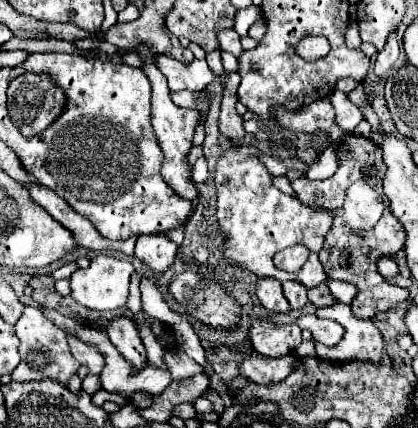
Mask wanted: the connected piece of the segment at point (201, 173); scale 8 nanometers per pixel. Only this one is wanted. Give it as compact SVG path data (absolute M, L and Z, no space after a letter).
M200 157L200 159L192 165L192 179L194 179L196 183L204 183L204 181L206 181L206 177L208 177L206 159L204 159L204 157Z

